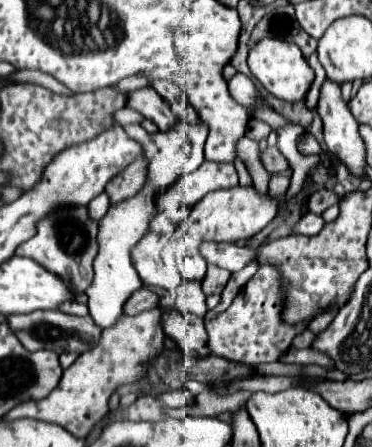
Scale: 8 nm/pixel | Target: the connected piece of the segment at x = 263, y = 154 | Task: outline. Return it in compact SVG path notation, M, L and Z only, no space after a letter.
M267 147L265 151L259 151L261 163L269 173L283 173L289 169L287 159L283 157L283 153L277 147Z

